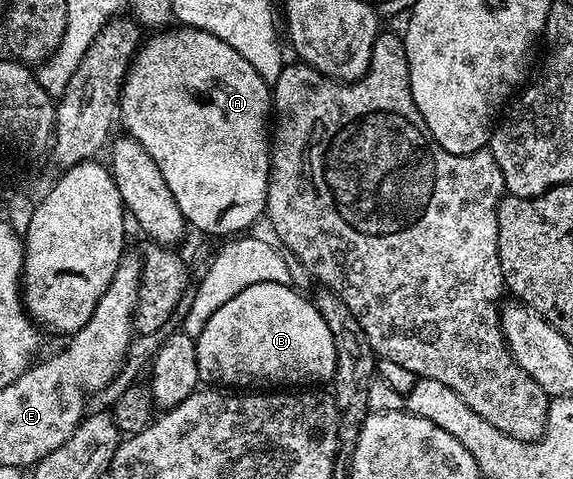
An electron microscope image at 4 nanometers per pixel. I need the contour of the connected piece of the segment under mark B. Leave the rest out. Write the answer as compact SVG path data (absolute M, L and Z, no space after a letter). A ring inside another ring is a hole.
M254 283L254 287L238 291L230 303L218 307L194 338L201 382L216 387L240 387L236 385L248 380L257 381L260 387L316 387L319 381L331 382L336 375L334 335L315 304L294 290L292 285L282 283Z

